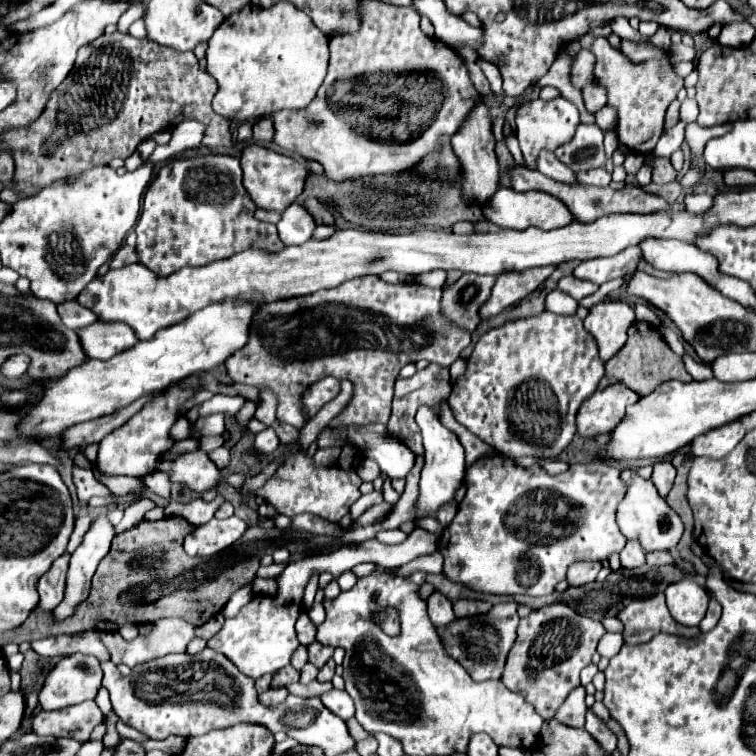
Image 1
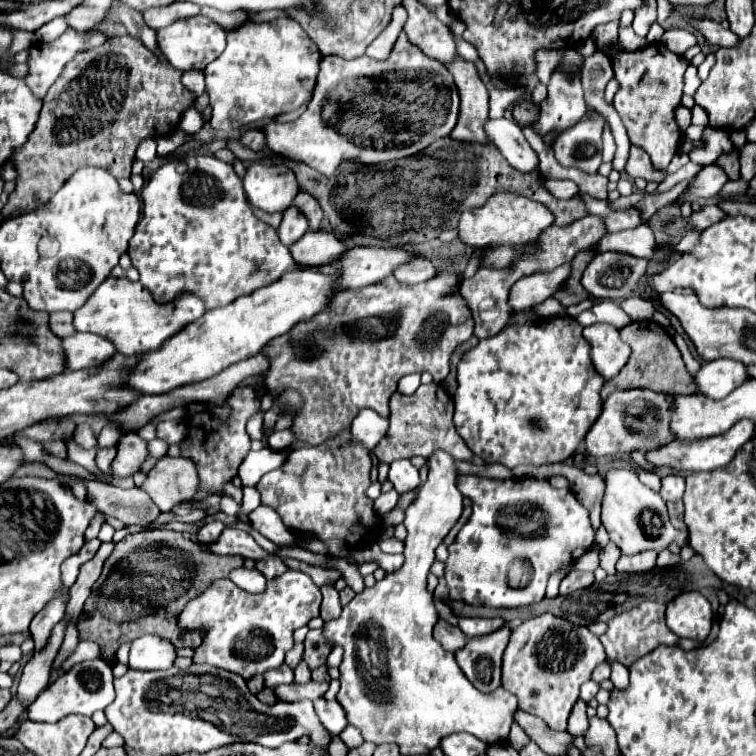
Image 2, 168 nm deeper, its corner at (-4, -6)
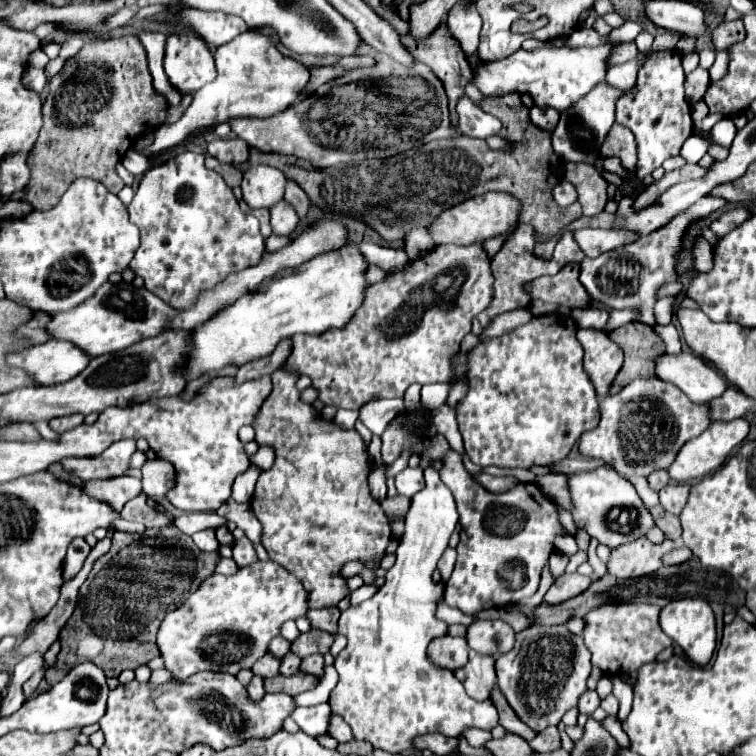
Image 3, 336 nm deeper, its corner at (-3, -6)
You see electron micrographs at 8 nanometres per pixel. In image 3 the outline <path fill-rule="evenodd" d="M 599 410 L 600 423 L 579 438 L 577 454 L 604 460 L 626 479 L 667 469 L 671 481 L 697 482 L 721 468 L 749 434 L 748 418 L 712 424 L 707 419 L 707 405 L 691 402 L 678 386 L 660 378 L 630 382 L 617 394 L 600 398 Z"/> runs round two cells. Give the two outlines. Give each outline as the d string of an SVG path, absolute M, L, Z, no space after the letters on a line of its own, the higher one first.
M660 378L637 379L620 392L600 398L600 423L579 438L578 456L601 459L624 478L649 476L658 469L668 469L684 443L702 434L710 423L707 405L691 402L678 386Z
M742 417L728 422L711 424L706 430L703 430L702 434L688 440L680 448L678 455L673 458L672 464L667 469L671 481L676 483L697 482L703 476L707 476L707 474L721 468L727 458L747 439L749 423L748 418Z

